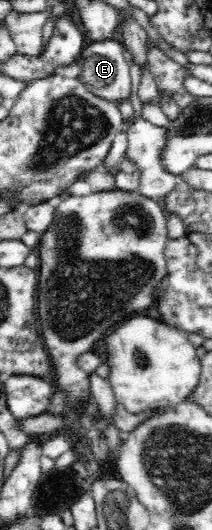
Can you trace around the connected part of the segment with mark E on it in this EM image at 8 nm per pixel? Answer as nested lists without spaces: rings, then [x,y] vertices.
[[[116,40],[89,41],[81,55],[81,78],[98,97],[117,106],[132,95],[130,65]]]

